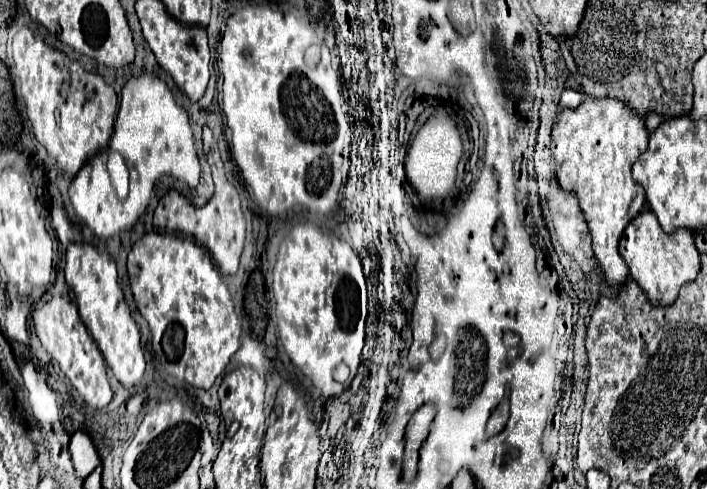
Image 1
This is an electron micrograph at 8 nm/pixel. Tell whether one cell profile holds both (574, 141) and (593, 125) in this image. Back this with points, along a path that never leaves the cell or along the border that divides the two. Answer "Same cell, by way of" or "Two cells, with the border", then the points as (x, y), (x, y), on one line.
Same cell, by way of (585, 132)

